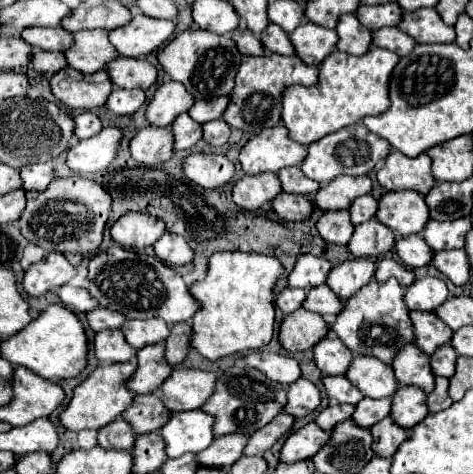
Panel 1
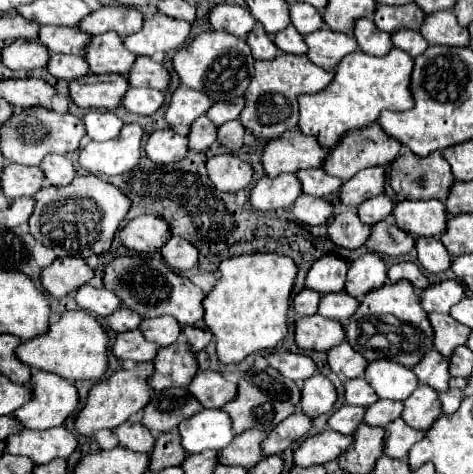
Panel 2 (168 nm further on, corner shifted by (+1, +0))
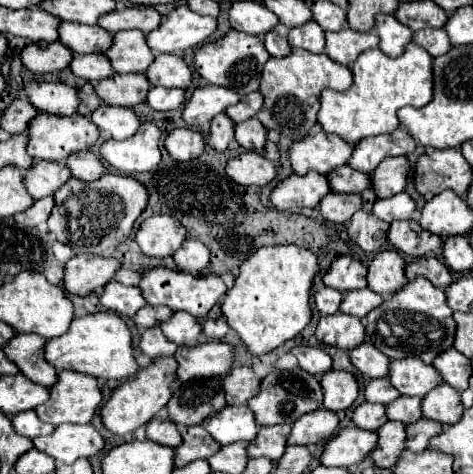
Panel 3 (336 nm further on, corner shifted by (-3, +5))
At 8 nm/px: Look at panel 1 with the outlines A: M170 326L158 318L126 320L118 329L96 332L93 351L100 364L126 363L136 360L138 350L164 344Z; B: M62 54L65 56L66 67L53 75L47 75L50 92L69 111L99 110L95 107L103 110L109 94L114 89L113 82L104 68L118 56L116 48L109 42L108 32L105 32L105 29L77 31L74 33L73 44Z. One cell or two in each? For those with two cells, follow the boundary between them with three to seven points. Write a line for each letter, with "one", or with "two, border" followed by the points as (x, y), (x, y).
A: two, border (118, 327), (124, 339), (137, 350)
B: two, border (66, 67), (70, 66), (86, 73), (103, 70)

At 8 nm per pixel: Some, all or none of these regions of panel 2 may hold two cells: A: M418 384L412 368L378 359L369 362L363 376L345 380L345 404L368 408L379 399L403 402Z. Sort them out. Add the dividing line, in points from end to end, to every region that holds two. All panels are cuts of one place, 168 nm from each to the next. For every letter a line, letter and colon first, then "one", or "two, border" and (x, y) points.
A: two, border (363, 376), (371, 387), (379, 398)

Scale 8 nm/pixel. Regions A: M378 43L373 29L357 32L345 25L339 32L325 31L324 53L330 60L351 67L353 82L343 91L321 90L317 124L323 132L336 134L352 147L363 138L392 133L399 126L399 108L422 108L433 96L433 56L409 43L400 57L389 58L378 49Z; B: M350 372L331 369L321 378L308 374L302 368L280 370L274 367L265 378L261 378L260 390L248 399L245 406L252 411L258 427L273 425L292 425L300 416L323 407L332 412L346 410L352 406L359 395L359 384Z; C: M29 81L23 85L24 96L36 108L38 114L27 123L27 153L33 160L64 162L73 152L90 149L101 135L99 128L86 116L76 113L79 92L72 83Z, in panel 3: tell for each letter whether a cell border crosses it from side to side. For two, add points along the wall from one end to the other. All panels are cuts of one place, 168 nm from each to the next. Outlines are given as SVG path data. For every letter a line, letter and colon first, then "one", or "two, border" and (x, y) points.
A: two, border (377, 47), (361, 52), (355, 58), (351, 67)
B: two, border (319, 378), (322, 393), (320, 399), (321, 406)
C: two, border (38, 112), (44, 111), (55, 115), (71, 115), (75, 113)

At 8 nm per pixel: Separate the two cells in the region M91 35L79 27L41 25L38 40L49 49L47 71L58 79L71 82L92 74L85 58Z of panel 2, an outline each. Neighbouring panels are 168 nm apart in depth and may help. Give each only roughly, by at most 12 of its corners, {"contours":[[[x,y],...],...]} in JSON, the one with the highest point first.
{"contours":[[[41,25],[50,53],[85,56],[91,35],[79,27]],[[50,53],[47,71],[71,82],[92,74],[85,56]]]}

